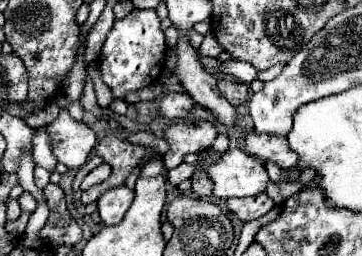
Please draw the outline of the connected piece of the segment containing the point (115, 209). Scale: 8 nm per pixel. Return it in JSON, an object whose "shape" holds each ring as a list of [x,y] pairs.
{"shape":[[[125,185],[107,189],[97,201],[99,215],[101,215],[103,223],[105,225],[117,225],[123,219],[123,215],[127,213],[127,209],[131,207],[133,197],[135,197],[135,193],[131,189],[127,189]]]}

